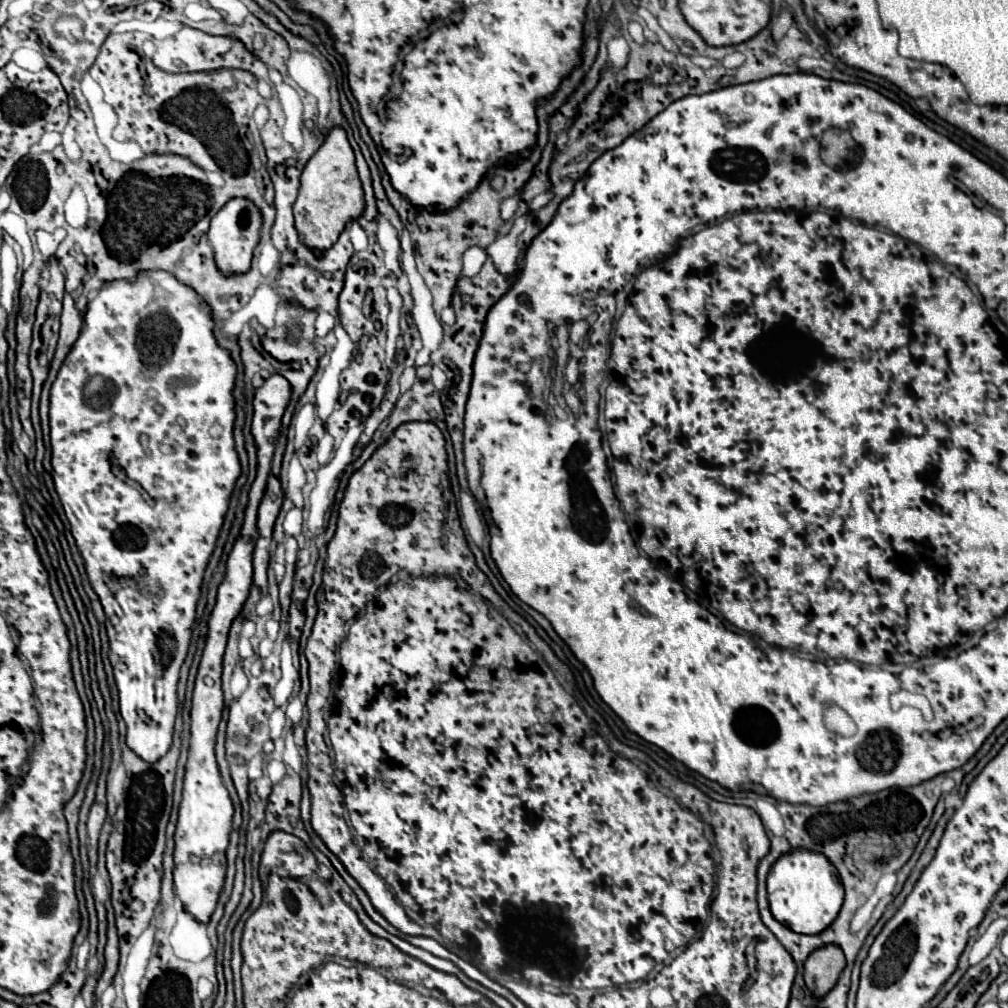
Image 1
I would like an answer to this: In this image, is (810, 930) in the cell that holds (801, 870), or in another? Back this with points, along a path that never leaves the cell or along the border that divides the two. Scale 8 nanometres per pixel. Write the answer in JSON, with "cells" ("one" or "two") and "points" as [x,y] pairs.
{"cells":"one","points":[[805,900]]}

